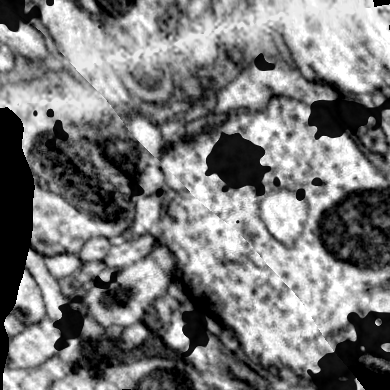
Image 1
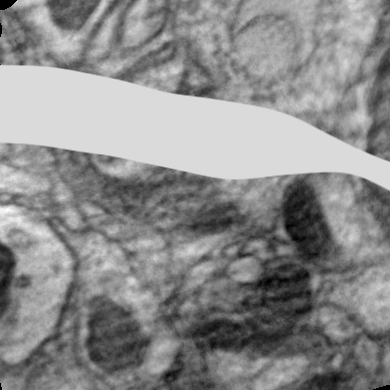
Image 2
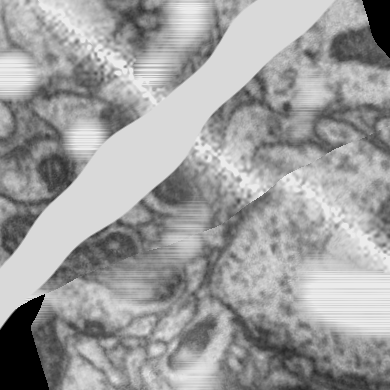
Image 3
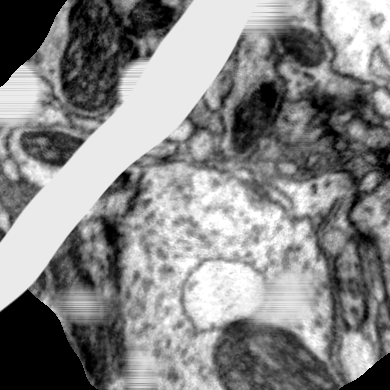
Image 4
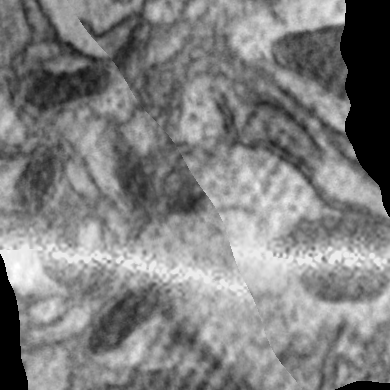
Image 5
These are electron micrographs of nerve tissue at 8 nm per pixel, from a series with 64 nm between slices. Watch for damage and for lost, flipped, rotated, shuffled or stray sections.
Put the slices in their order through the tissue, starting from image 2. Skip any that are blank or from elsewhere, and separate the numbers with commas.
2, 5, 4, 3, 1

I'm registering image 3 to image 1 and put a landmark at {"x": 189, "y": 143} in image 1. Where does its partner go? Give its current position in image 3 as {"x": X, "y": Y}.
{"x": 248, "y": 217}

